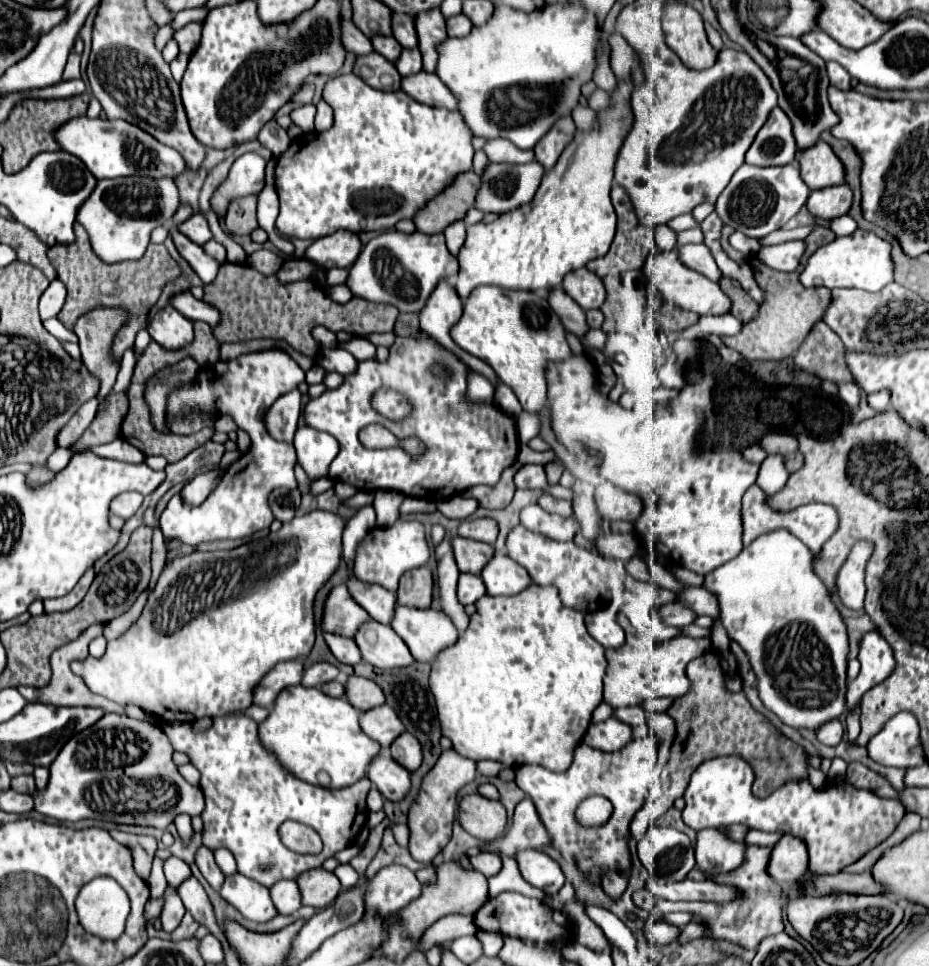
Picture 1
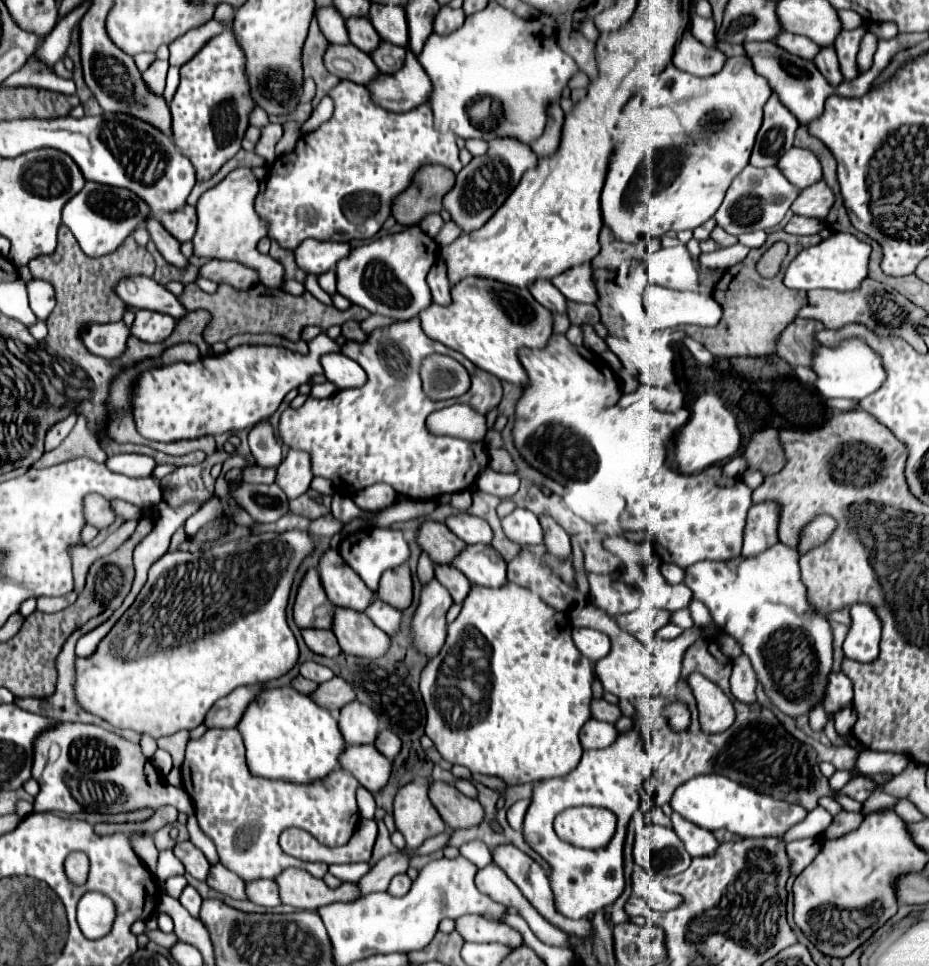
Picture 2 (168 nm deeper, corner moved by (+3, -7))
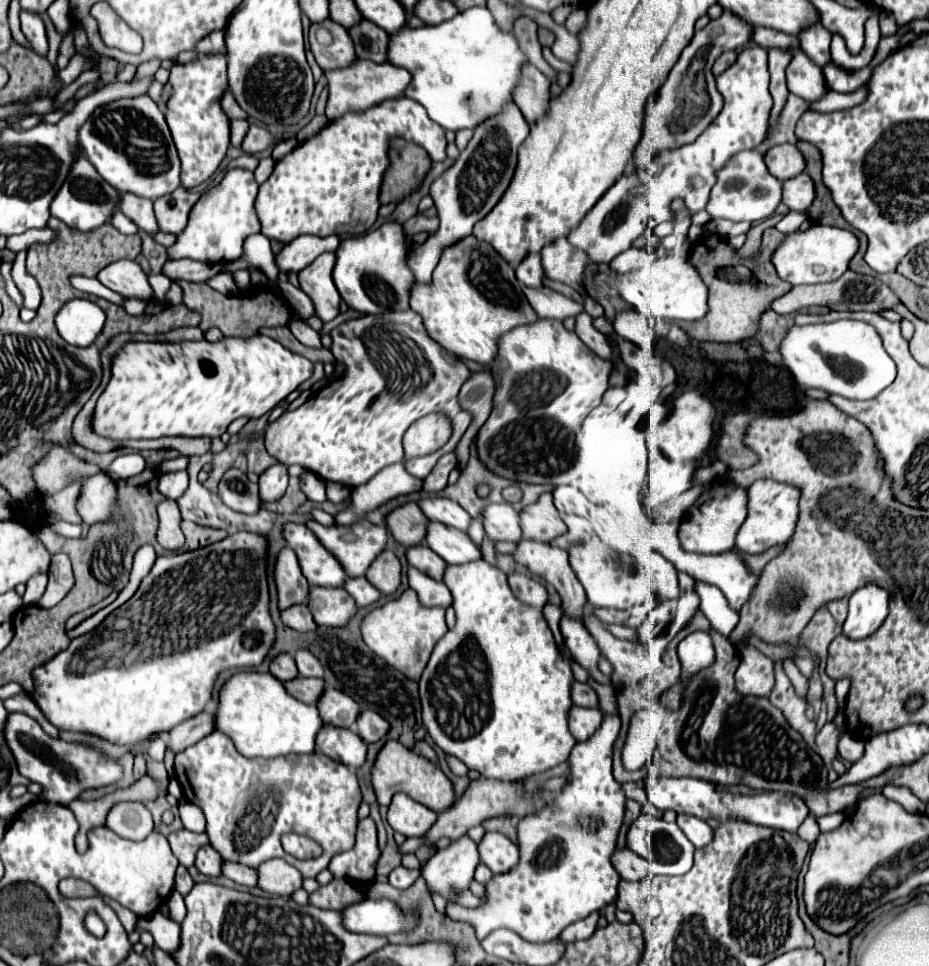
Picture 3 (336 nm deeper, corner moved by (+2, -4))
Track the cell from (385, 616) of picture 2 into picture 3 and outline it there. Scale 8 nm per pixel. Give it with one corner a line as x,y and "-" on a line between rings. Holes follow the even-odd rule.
348,579
344,589
356,599
358,607
372,607
382,599
382,593
368,579

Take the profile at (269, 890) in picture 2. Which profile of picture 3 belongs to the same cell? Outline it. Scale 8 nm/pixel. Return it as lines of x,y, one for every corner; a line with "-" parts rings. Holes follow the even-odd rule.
224,863
222,867
226,867
226,877
236,881
238,885
244,885
244,887
258,887
258,873
256,869
250,869
250,867
244,867
240,863

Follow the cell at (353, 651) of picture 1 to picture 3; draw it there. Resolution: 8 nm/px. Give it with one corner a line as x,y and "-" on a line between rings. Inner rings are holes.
304,603
300,607
290,607
290,609
282,611
282,621
288,627
296,629
298,633
310,633
310,631
316,631
318,629
316,621
310,615
310,609

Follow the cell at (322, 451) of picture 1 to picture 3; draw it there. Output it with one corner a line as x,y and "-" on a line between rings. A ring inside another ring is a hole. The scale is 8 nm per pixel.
276,463
268,467
260,475
260,491
262,491
262,501
278,501
286,489
288,489
288,467
284,463

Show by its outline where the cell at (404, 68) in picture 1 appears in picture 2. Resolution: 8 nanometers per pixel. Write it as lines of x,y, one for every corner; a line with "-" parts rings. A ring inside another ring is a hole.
381,42
377,46
377,50
373,50
373,54
369,54
371,60
375,62
375,66
379,68
379,72
385,74
393,74
403,66
405,60
405,50
401,46
393,46
391,42

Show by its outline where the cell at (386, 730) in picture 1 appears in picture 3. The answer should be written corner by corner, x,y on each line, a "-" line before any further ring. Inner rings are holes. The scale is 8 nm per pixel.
326,687
326,695
322,695
322,701
318,701
318,709
326,725
344,729
356,729
356,721
362,713
358,703
350,699
350,695
332,687

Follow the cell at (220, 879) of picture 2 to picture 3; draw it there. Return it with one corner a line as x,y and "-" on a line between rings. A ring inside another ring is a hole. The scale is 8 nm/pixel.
206,845
198,851
198,859
196,859
196,867
200,873
210,875
210,877
220,877
222,875
222,857
218,855
218,851
214,851
214,847

